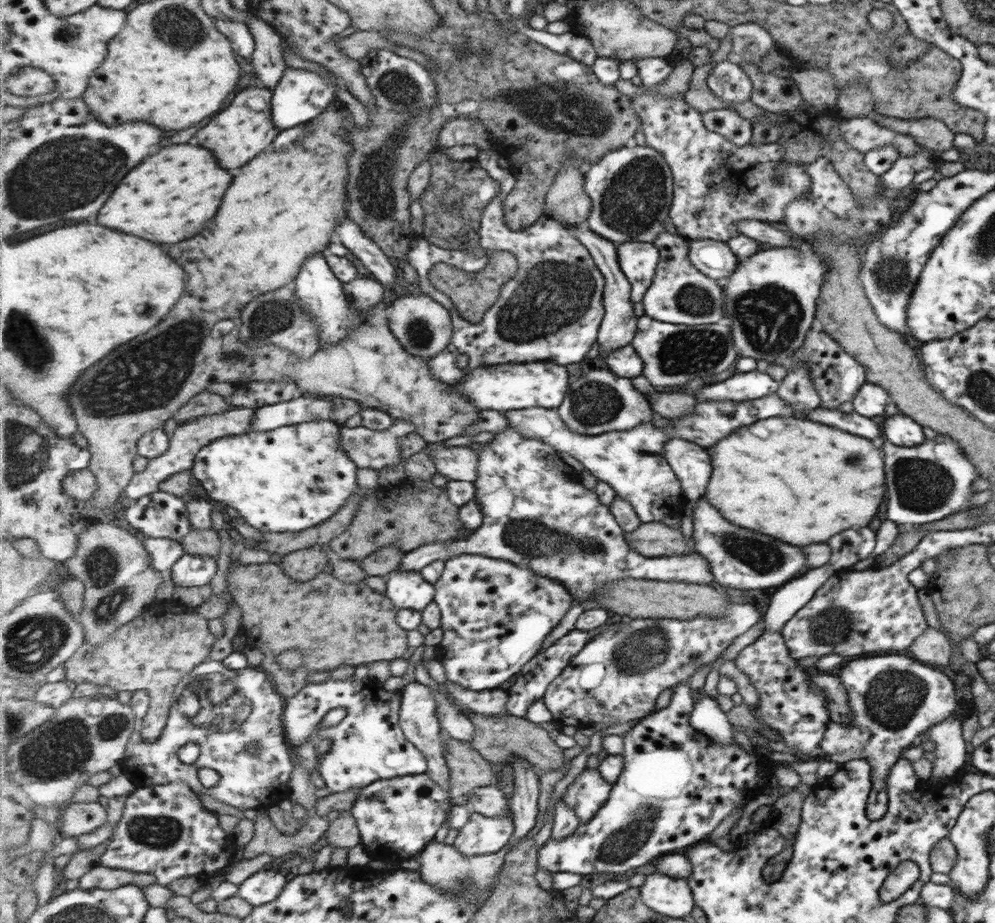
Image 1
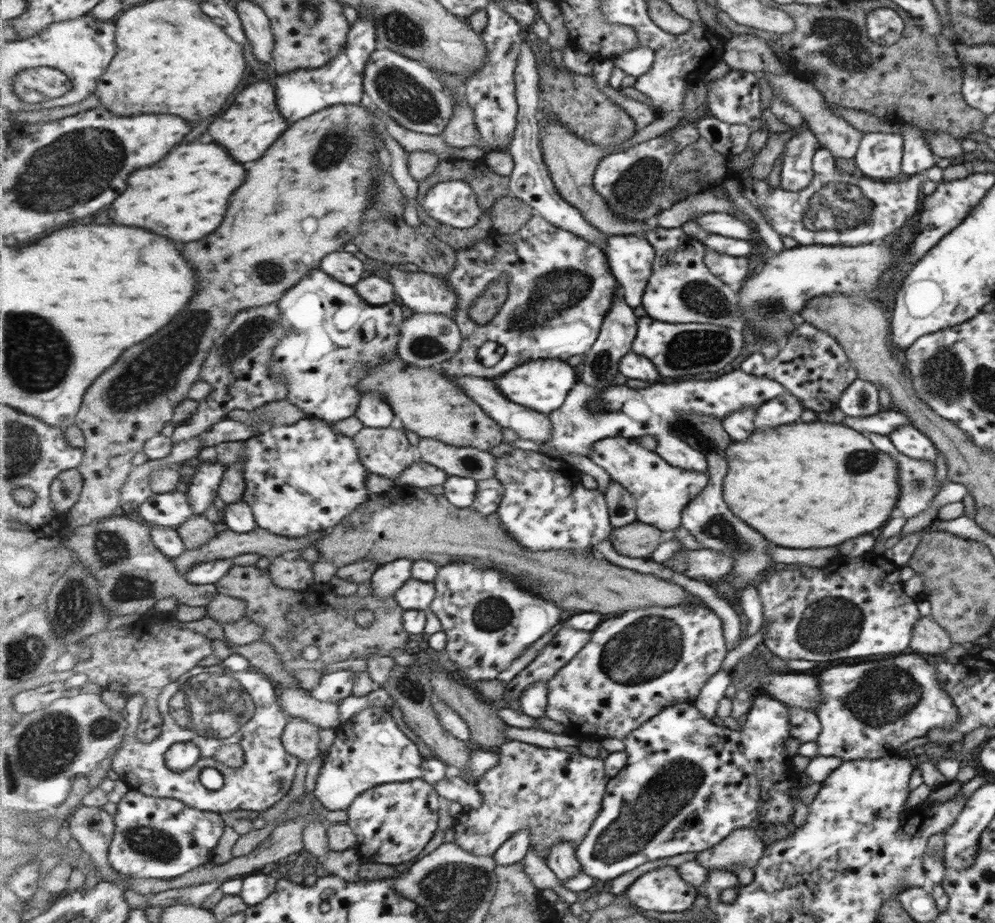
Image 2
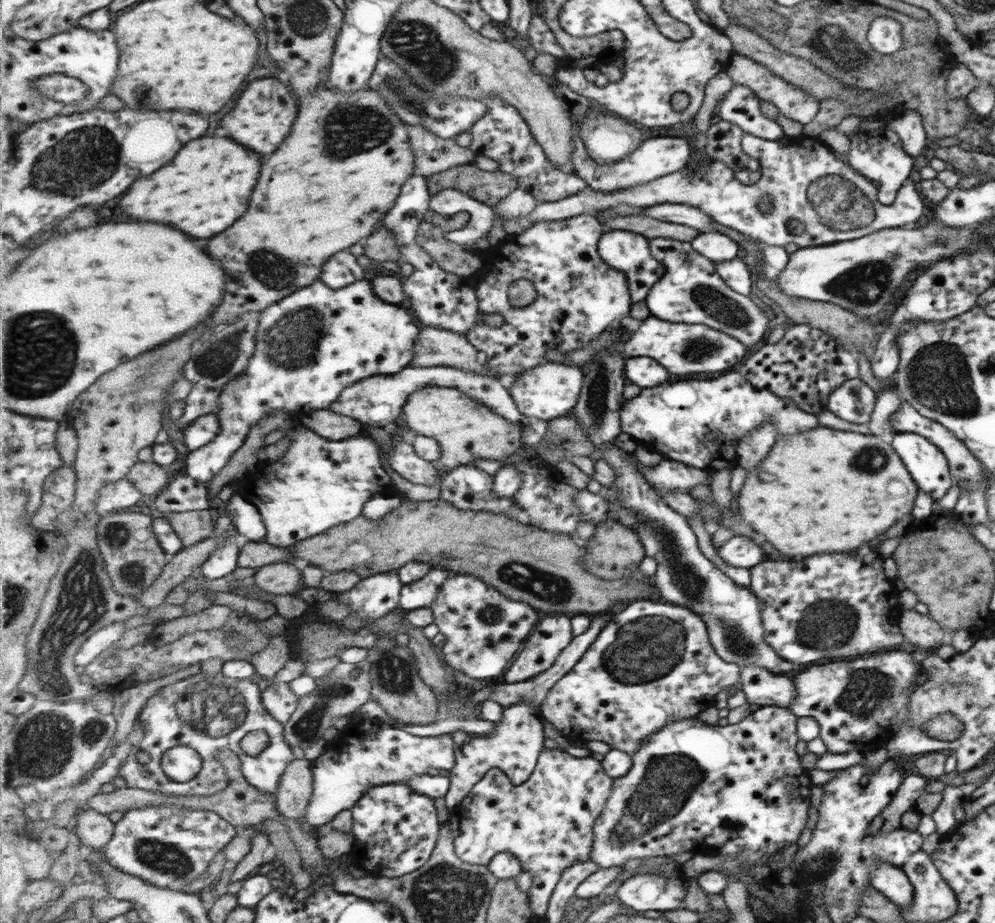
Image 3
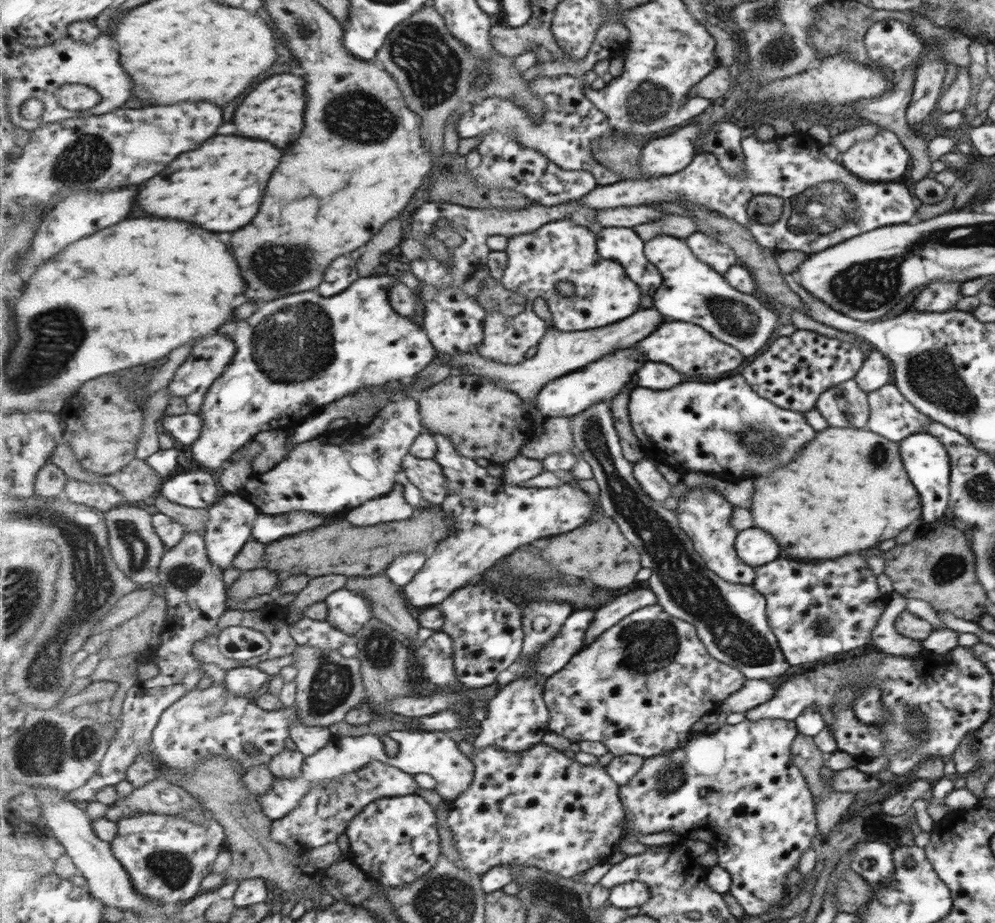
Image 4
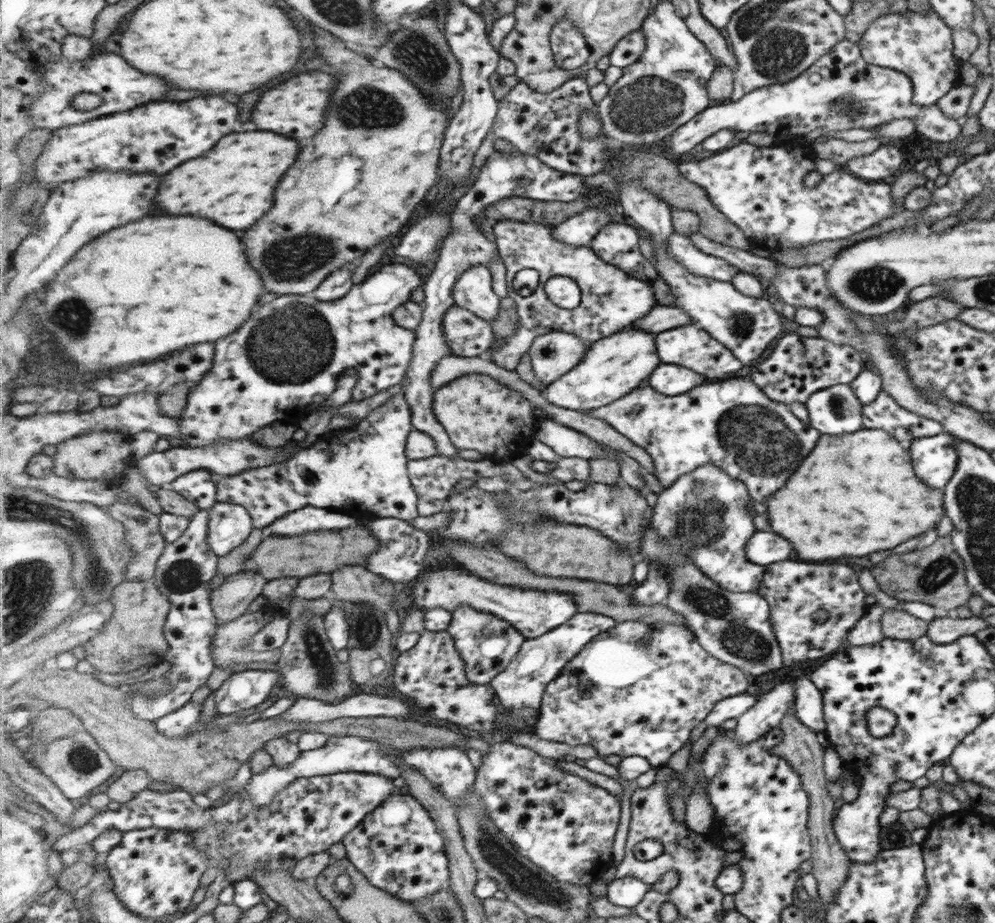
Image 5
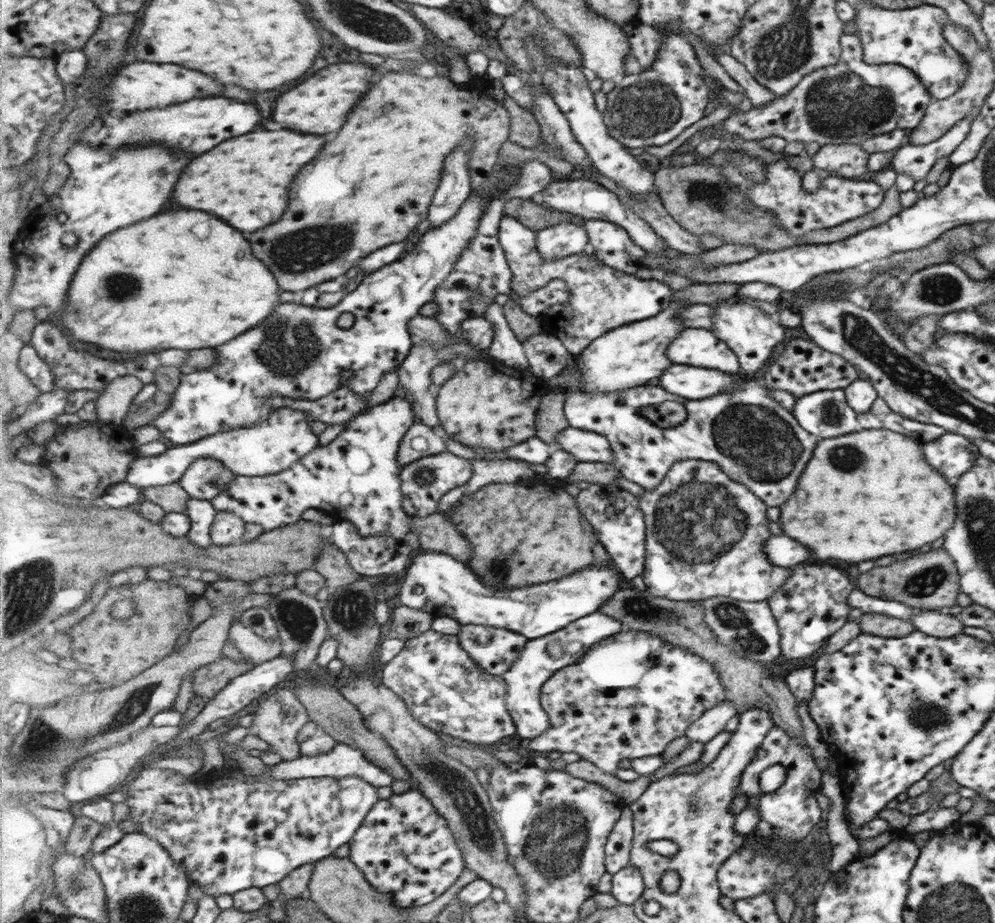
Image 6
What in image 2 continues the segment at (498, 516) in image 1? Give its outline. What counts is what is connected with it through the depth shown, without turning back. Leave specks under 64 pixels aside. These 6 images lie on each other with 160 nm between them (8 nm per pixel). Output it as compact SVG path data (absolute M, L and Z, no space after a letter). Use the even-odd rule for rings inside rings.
M517 448L497 458L495 478L506 488L496 513L502 518L509 538L515 538L527 550L595 553L593 546L607 541L615 528L606 493L598 488L585 488L572 464L563 459ZM685 550L685 553L674 553L667 561L667 566L674 573L705 584L732 570L732 560L713 550ZM405 558L380 565L370 580L371 594L381 597L394 596L412 578L413 563L413 560Z

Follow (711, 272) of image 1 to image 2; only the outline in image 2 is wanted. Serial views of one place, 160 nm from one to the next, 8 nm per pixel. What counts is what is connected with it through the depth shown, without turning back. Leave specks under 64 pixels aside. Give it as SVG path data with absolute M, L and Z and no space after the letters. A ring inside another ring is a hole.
M714 250L704 253L704 260L708 269L720 278L721 282L729 284L741 284L749 274L749 264L746 257L737 257L727 254L719 254Z

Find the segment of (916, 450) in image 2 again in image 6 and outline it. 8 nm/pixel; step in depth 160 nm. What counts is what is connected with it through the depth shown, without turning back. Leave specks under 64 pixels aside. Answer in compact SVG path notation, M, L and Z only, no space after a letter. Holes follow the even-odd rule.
M946 433L925 443L925 458L933 470L941 470L945 478L964 476L975 466L979 448L963 435Z

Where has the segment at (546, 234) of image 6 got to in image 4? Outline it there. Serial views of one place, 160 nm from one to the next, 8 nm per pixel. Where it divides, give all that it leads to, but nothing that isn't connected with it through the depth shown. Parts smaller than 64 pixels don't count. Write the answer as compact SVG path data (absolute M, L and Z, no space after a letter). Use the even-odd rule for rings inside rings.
M629 206L611 210L598 210L596 222L602 228L627 227L635 228L639 224L659 220L663 215L659 208L650 206Z

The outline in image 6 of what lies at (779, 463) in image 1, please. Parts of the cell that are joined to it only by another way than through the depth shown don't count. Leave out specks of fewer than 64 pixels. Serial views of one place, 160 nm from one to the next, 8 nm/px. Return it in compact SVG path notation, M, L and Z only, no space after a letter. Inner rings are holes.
M862 429L860 432L853 432L841 437L819 440L813 449L811 460L807 462L805 470L801 472L801 478L799 478L795 492L789 496L789 502L785 502L785 506L781 506L781 528L783 528L785 536L801 542L819 560L841 560L841 562L849 562L849 564L889 556L895 552L915 550L915 548L921 548L925 544L931 544L933 540L943 536L945 530L951 528L953 518L955 518L955 500L953 500L953 484L949 484L939 472L935 472L933 468L927 466L921 448L923 446L913 442L911 438L884 429Z

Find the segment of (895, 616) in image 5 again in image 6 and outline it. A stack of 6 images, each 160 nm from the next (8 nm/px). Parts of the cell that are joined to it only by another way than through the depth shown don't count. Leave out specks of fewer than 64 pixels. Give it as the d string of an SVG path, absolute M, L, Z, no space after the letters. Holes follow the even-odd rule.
M863 613L855 621L861 632L883 638L902 637L915 630L915 625L908 620L891 618L885 614Z

